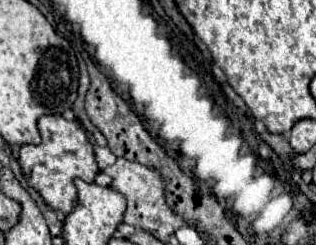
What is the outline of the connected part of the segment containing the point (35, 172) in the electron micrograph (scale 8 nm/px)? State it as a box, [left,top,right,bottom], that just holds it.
[18,115,100,213]

